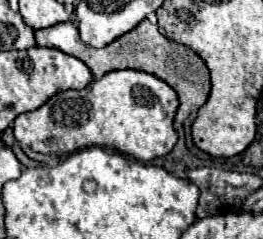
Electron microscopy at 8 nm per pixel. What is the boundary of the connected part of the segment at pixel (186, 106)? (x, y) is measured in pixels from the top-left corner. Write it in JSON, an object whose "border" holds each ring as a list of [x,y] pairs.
{"border":[[[143,19],[135,29],[121,35],[119,39],[115,39],[113,43],[109,43],[103,49],[95,49],[95,47],[85,45],[79,39],[79,31],[71,21],[57,23],[49,29],[35,31],[35,41],[37,41],[39,47],[55,47],[55,49],[59,49],[67,55],[81,59],[91,69],[95,79],[99,79],[105,73],[115,71],[115,69],[139,69],[139,71],[145,71],[145,73],[159,77],[169,87],[173,87],[179,95],[179,109],[177,109],[177,115],[175,115],[177,123],[183,123],[193,111],[197,111],[207,101],[207,95],[209,95],[209,87],[211,87],[209,69],[203,63],[203,59],[195,51],[191,51],[189,47],[179,45],[179,43],[167,39],[165,35],[161,35],[157,25],[153,25],[147,19]]]}

